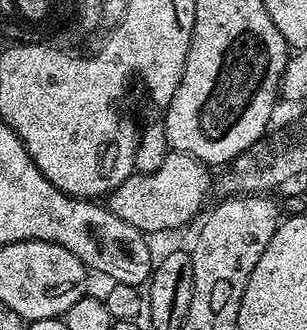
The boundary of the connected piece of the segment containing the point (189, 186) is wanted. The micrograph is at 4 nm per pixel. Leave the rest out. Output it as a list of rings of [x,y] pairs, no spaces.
[[[168,152],[156,171],[148,174],[134,173],[128,176],[125,184],[118,186],[109,196],[109,209],[117,216],[121,216],[125,224],[133,224],[133,228],[137,228],[142,234],[154,236],[154,234],[163,234],[166,230],[179,230],[186,222],[193,221],[195,217],[198,219],[199,209],[202,208],[207,193],[210,195],[212,190],[213,174],[207,163],[188,154]]]

